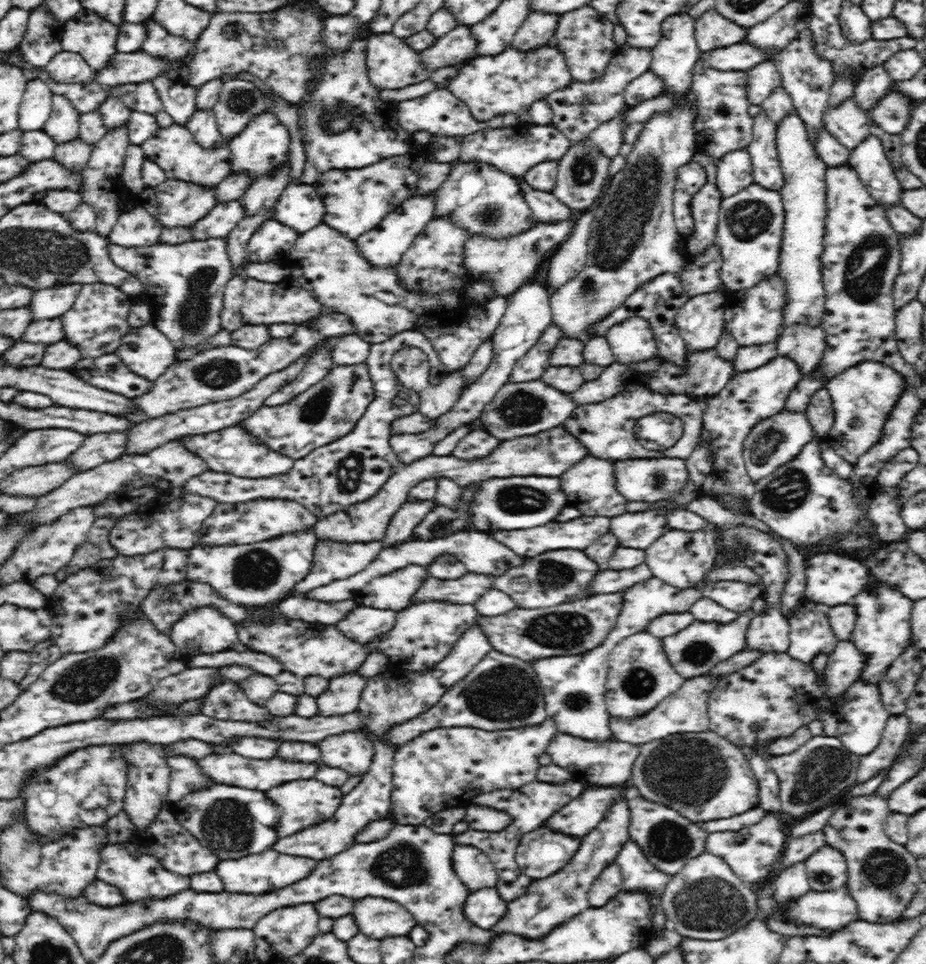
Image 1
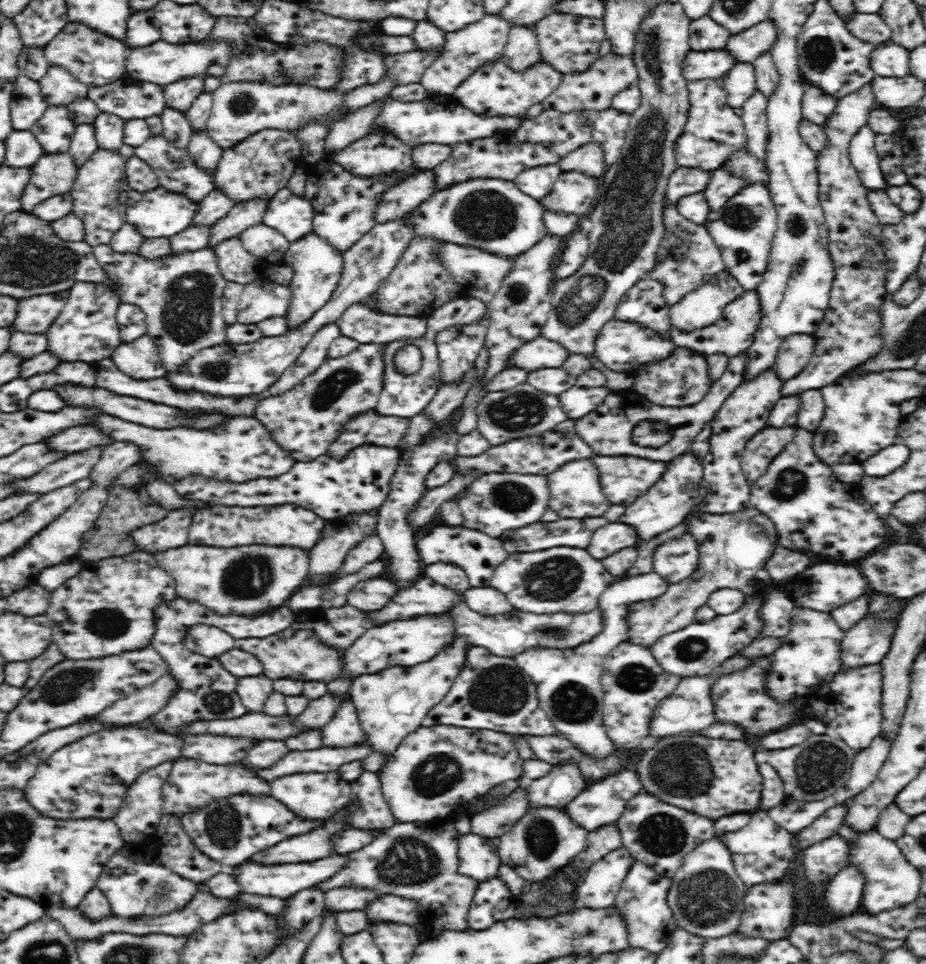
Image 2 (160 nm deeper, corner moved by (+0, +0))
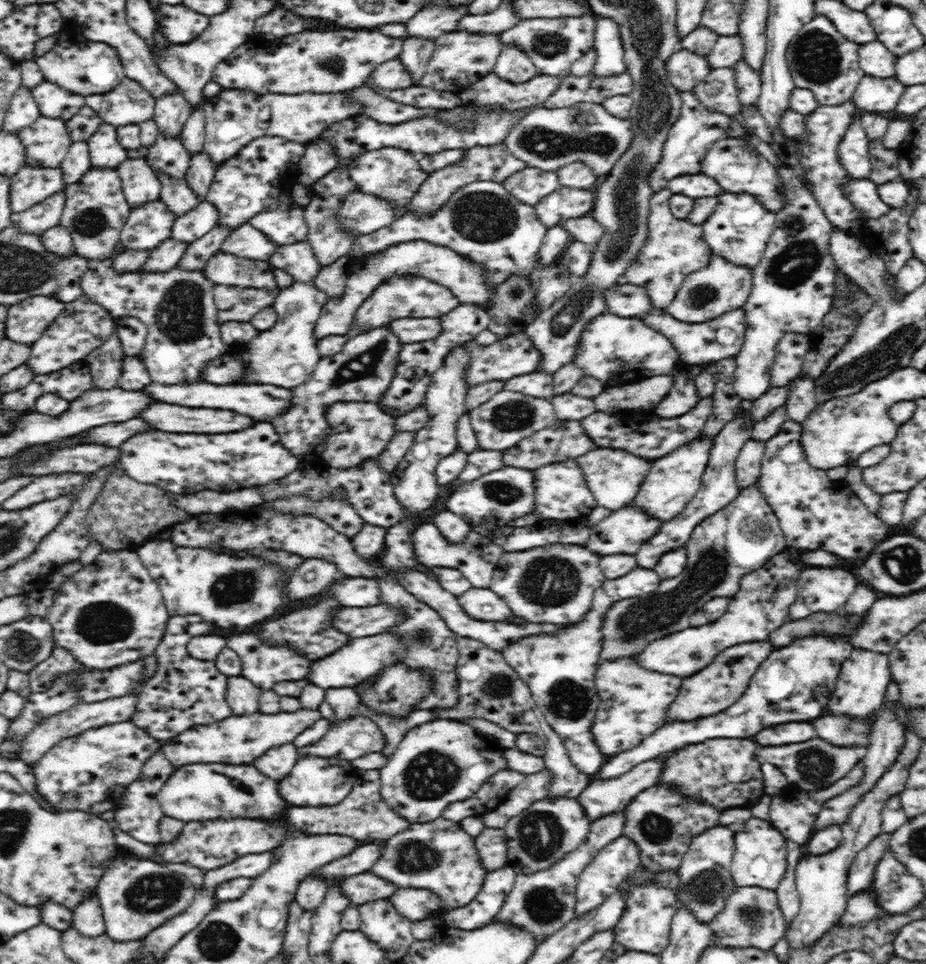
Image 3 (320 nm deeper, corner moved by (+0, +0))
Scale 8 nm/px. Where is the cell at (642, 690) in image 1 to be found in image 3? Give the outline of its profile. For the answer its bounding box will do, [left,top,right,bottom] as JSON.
[592,656,683,755]

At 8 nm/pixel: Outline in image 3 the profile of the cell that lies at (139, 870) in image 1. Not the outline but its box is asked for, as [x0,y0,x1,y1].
[95,856,196,942]

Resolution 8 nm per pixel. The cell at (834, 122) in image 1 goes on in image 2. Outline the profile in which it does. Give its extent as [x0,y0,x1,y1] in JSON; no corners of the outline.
[801,85,838,126]

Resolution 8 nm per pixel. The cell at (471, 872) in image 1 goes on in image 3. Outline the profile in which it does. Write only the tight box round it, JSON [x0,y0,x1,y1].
[474,828,508,872]

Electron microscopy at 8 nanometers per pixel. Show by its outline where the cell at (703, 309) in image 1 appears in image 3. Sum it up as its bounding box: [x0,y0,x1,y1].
[667,253,753,323]

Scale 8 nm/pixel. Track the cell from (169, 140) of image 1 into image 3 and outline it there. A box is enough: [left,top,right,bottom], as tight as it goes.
[156,174,200,216]

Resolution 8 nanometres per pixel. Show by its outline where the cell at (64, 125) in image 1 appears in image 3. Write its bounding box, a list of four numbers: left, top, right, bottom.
[16,116,72,168]

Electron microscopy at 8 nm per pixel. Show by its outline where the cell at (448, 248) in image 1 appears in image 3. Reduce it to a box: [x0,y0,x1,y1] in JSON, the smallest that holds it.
[349,275,462,338]

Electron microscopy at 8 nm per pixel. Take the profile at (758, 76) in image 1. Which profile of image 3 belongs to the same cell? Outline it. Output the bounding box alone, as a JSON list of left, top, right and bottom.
[691,68,741,117]

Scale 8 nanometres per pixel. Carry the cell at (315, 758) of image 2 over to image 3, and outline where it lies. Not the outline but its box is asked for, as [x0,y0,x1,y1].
[299,715,385,761]

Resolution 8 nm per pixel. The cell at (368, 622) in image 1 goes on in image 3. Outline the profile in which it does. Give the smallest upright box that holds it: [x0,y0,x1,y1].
[258,600,350,660]

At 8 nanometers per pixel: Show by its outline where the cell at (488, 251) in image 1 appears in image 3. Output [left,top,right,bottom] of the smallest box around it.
[314,240,492,339]

